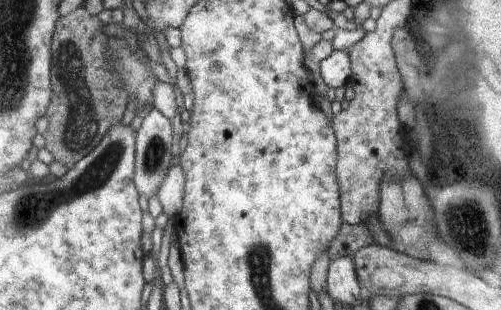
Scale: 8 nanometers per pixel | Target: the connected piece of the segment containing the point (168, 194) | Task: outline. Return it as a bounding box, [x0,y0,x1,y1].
[156,160,184,221]

